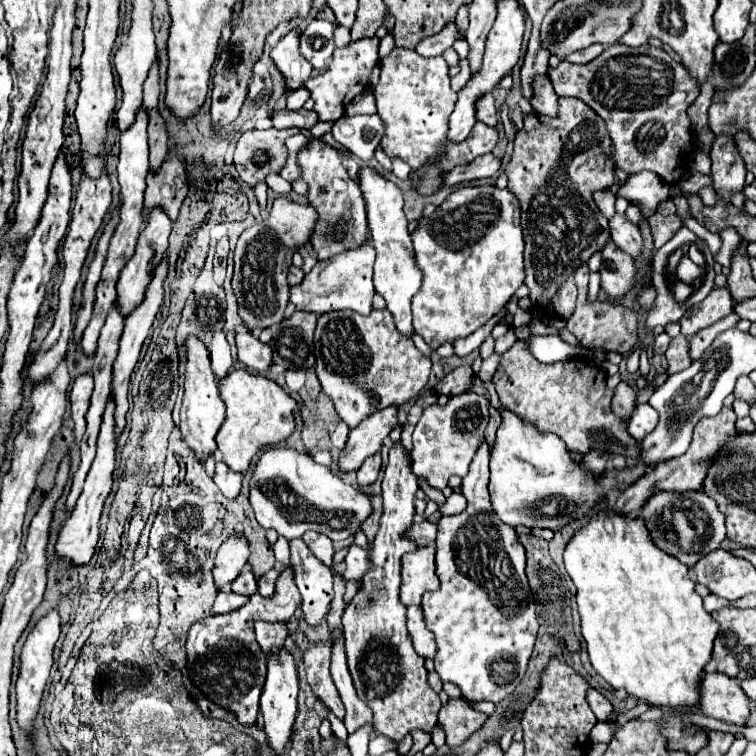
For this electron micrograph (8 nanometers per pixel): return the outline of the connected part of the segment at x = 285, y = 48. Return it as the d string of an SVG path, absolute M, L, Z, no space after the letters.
M292 30L270 52L274 66L284 76L288 92L304 86L304 82L310 78L310 72L312 72L312 66L308 64L308 60L304 60L304 56L300 56L298 44L296 44L298 38L300 38L300 30Z

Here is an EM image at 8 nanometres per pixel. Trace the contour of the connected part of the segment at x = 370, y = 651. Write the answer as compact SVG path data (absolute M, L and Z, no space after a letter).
M402 444L392 446L390 460L382 480L384 512L380 518L380 530L372 544L374 568L364 578L362 588L348 604L342 616L344 640L348 654L348 668L360 700L364 700L374 712L374 730L402 740L414 728L432 732L438 722L438 710L442 706L438 694L428 686L424 658L416 654L408 628L406 606L400 602L400 556L416 550L412 540L404 540L404 532L414 520L414 494L418 490L416 476L412 474L408 456Z

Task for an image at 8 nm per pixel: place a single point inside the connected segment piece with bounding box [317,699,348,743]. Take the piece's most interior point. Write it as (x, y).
(338, 728)

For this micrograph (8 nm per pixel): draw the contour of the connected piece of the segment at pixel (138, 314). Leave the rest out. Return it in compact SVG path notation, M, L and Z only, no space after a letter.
M164 260L164 264L160 264L160 268L156 268L156 278L152 278L152 284L148 286L148 296L144 298L144 304L140 304L140 308L136 308L136 312L126 320L124 324L124 336L120 338L120 350L118 350L118 356L114 360L114 368L112 368L112 398L114 398L114 404L116 404L116 410L114 410L114 434L116 438L122 434L124 426L126 426L126 412L128 412L128 384L130 384L130 376L134 372L134 366L138 362L138 356L140 356L140 348L150 332L150 326L154 322L154 316L162 304L162 296L164 296L164 278L166 278L166 272L168 272L168 264Z

